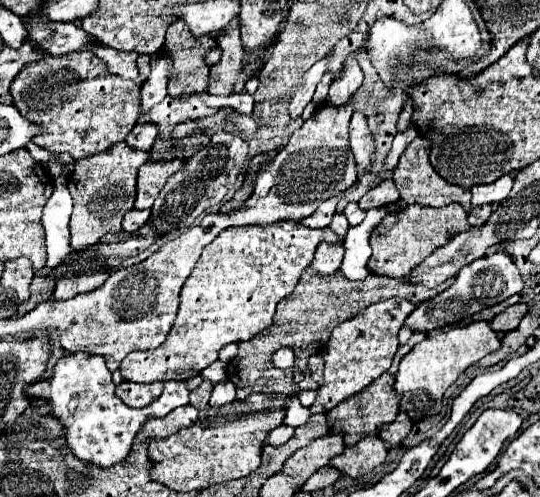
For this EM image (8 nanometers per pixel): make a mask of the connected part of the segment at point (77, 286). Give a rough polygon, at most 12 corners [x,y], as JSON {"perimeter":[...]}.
{"perimeter":[[107,273],[59,279],[55,297],[71,299],[99,287]]}

